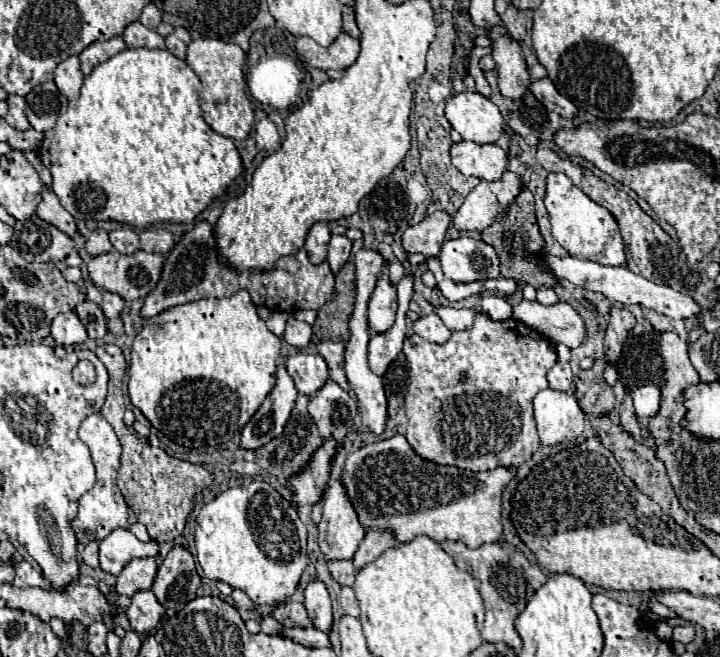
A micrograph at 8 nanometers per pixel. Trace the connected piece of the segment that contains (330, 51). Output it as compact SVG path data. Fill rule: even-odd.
M340 34L328 48L318 46L312 38L296 38L296 50L304 54L308 66L320 70L344 70L358 58L360 44L348 34Z

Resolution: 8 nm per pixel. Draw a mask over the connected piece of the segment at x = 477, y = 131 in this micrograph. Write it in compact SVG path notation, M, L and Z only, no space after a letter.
M478 92L454 94L446 100L450 126L476 144L494 144L504 132L504 118L498 106Z

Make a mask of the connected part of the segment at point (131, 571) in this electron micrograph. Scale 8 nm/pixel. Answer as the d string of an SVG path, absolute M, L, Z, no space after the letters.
M138 558L124 566L124 570L118 574L116 592L132 596L140 590L150 590L154 576L156 576L156 560L154 558Z

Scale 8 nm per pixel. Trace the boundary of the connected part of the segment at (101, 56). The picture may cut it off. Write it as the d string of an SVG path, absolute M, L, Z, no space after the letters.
M114 36L110 40L104 42L92 42L88 48L84 48L84 52L80 54L80 66L82 72L88 74L96 64L108 60L110 56L114 56L116 52L122 52L126 48L124 40L120 36Z

